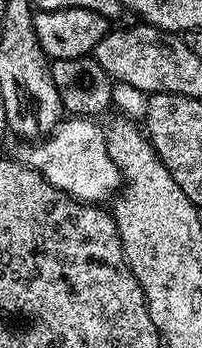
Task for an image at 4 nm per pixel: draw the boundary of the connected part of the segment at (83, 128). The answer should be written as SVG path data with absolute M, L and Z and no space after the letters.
M79 115L61 120L49 136L35 144L21 144L19 160L41 173L51 185L69 193L71 197L89 203L104 203L104 200L107 202L121 188L122 182L118 167L108 154L105 130L99 129L95 123L95 120Z

